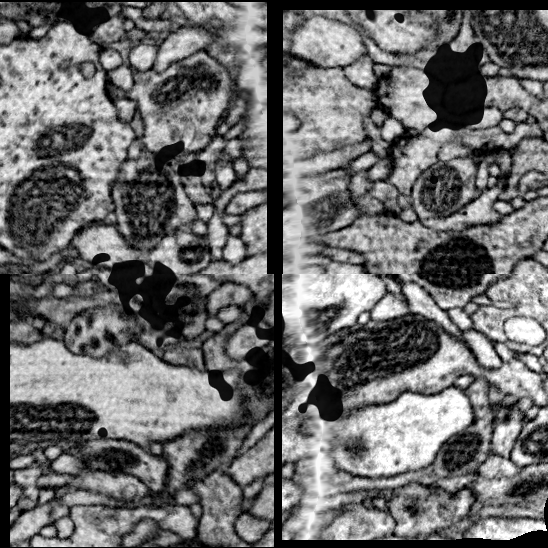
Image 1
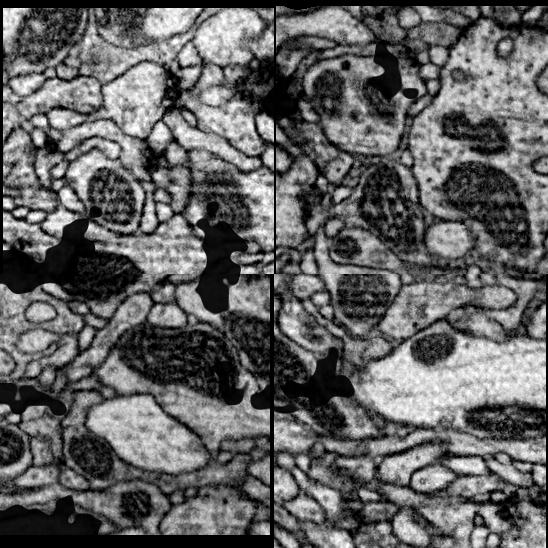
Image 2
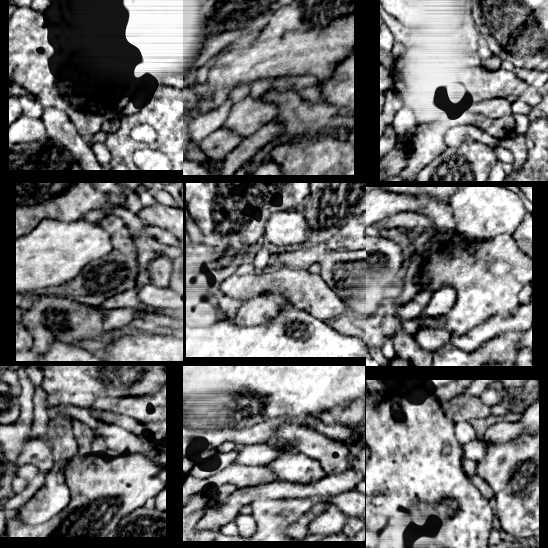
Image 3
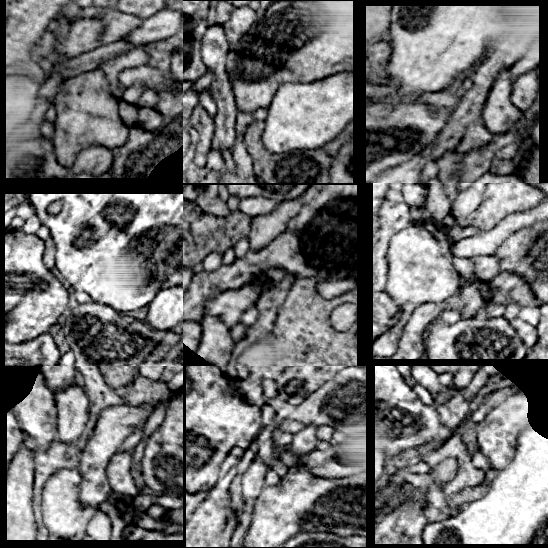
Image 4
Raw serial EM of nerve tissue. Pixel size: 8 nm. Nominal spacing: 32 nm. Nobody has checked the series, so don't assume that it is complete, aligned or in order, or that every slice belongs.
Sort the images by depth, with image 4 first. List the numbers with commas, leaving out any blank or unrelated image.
4, 2, 3, 1

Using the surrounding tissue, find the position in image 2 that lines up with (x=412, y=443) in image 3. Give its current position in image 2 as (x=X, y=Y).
(x=493, y=69)

